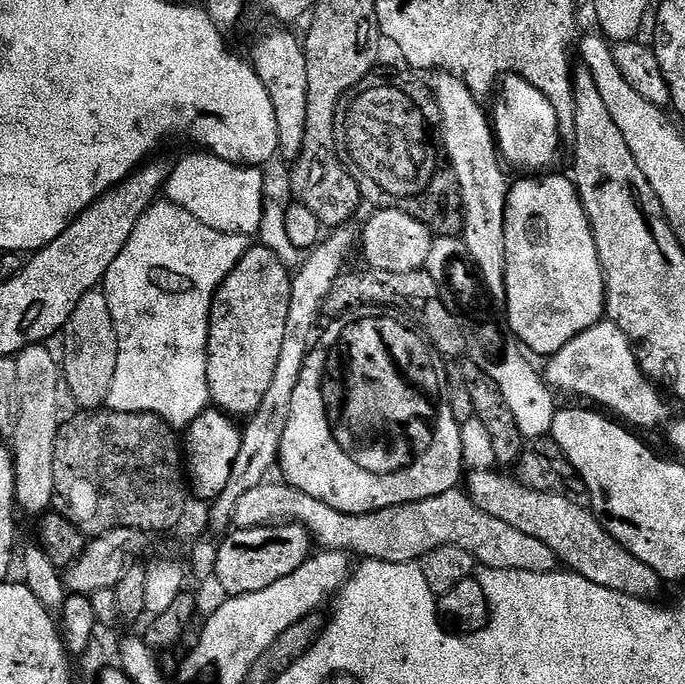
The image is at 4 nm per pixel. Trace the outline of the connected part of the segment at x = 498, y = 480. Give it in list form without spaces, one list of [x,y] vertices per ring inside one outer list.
[[[482,469],[467,477],[466,491],[468,497],[478,510],[546,542],[554,550],[557,561],[567,571],[575,572],[587,583],[594,586],[606,586],[608,592],[617,592],[625,598],[634,597],[649,602],[657,599],[662,581],[657,572],[646,562],[634,558],[626,546],[622,546],[606,531],[595,511],[583,508],[579,499],[563,491],[539,492],[520,484],[515,475],[503,476],[500,470]]]

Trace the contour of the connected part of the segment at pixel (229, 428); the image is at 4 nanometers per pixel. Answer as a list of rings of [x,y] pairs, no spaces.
[[[205,410],[188,425],[182,436],[182,455],[186,461],[186,483],[195,499],[197,496],[200,500],[213,502],[225,489],[232,463],[238,455],[241,433],[241,425],[219,410]]]

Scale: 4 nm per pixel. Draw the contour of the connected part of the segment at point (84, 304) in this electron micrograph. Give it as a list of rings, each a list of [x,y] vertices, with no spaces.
[[[93,290],[85,294],[78,306],[74,308],[73,314],[70,315],[62,331],[62,338],[64,338],[64,356],[62,352],[62,380],[66,385],[66,392],[72,395],[72,400],[80,410],[100,410],[107,405],[108,395],[110,394],[110,384],[114,382],[114,370],[118,370],[118,342],[116,341],[116,331],[114,330],[114,318],[110,314],[110,302],[106,302],[103,291]]]

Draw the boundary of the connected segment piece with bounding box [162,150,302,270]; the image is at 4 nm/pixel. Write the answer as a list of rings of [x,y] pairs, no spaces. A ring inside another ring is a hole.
[[[196,150],[193,156],[178,161],[176,165],[173,163],[170,169],[162,191],[167,203],[186,210],[186,214],[194,214],[202,226],[210,226],[210,230],[218,230],[227,236],[252,238],[260,228],[259,243],[262,247],[274,250],[288,269],[300,268],[302,253],[298,246],[290,243],[286,231],[285,205],[268,204],[264,208],[264,176],[259,167],[231,164],[207,150]]]

